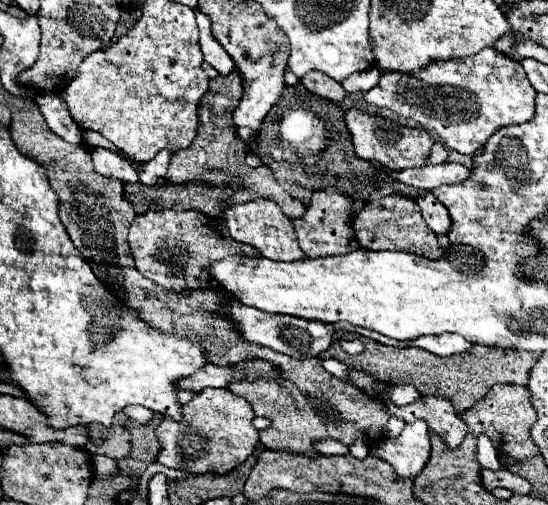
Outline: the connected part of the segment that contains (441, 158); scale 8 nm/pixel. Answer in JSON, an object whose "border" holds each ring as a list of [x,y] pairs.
{"border":[[[435,143],[433,149],[431,149],[431,161],[427,161],[427,163],[429,163],[429,165],[431,165],[431,163],[433,163],[433,165],[435,165],[435,163],[445,163],[447,157],[449,157],[449,151],[447,151],[441,143]]]}

